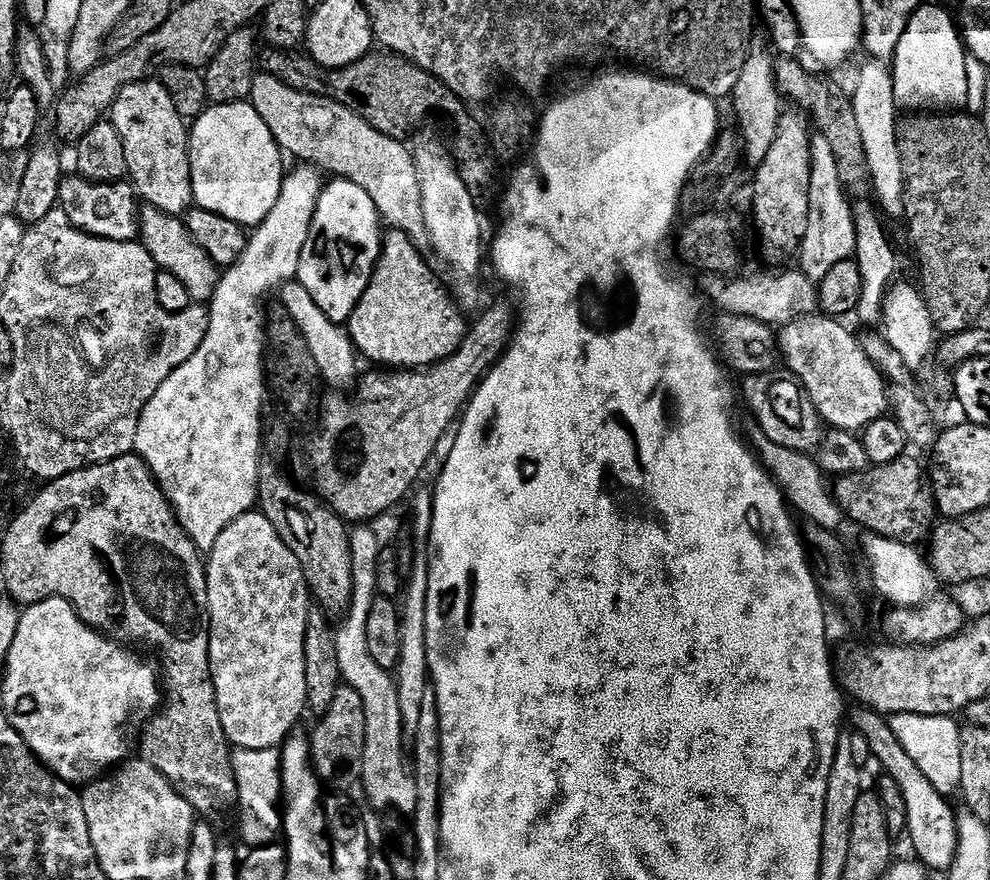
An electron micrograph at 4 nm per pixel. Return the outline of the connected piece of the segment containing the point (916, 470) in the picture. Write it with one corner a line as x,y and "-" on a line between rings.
905,454
892,462
871,465
864,472
839,477
833,483
832,495
845,517
850,522
852,520
864,526
867,533
888,539
912,539
919,542
934,528
934,501
931,491
925,488
925,478
921,464
911,454

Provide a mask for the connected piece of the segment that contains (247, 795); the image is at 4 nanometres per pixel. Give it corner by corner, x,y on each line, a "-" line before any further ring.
235,749
232,769
236,779
236,798
240,812
240,840
245,849
277,843
282,832
282,789
280,786
280,752
270,750

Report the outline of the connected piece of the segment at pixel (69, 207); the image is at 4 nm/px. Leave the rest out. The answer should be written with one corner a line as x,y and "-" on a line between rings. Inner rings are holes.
76,174
65,177
59,188
59,209
67,216
67,220
84,233
92,237
102,238
108,241
134,242
140,233
140,199
135,185
129,181
117,181
114,183
93,183

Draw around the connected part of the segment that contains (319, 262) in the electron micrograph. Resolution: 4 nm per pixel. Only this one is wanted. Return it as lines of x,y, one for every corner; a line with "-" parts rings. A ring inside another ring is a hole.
341,178
325,183
306,246
302,246
298,282
310,290
310,298
335,324
343,325
350,318
362,294
366,294
366,286
370,286
382,247
380,226
382,219
374,200
361,186

